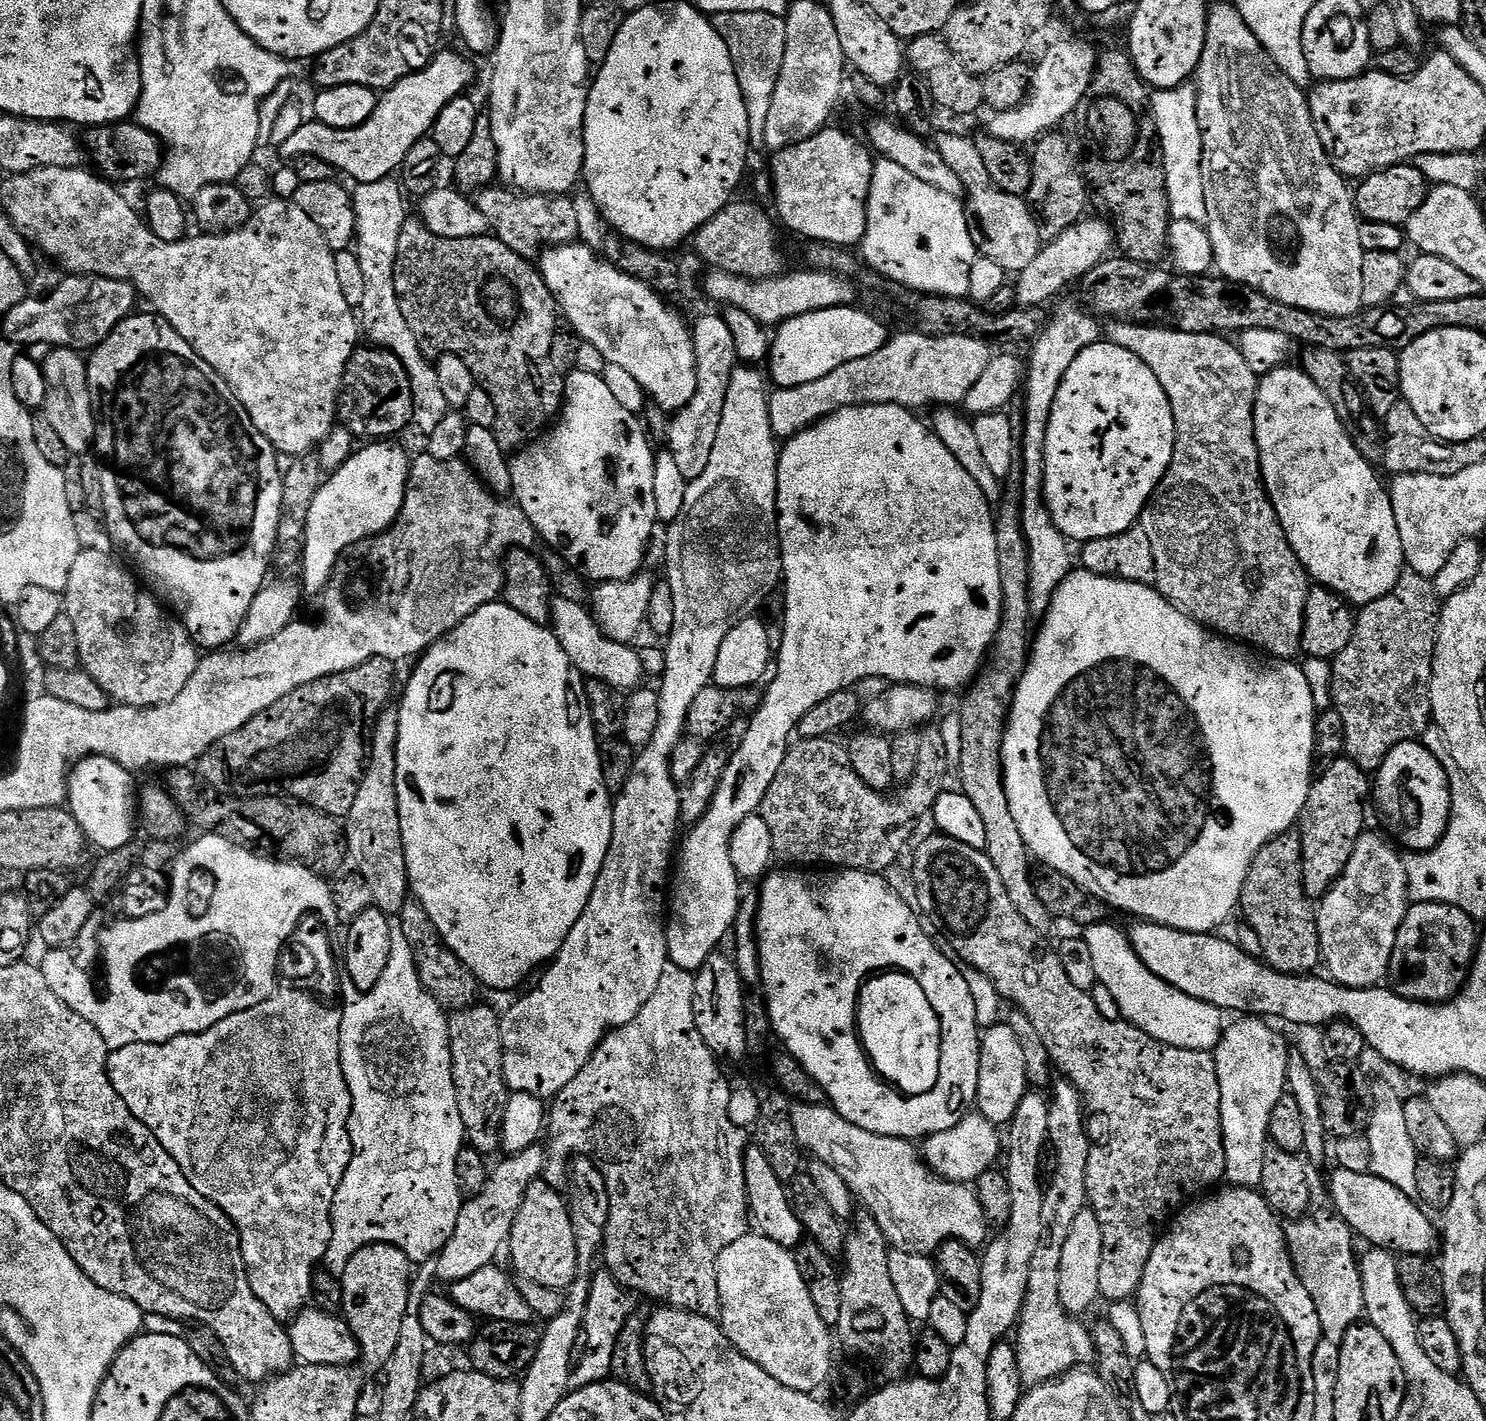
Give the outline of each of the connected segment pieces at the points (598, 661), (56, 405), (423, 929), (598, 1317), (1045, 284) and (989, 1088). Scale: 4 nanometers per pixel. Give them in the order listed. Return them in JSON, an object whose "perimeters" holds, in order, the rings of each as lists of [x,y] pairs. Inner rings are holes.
{"perimeters":[[[[559,598],[552,602],[552,619],[550,627],[562,650],[566,650],[566,658],[588,680],[601,680],[621,690],[635,690],[641,687],[644,676],[644,664],[635,652],[632,644],[614,642],[602,634],[591,611],[578,602],[570,602]]],[[[52,348],[48,357],[43,357],[42,367],[46,374],[46,402],[42,415],[61,436],[69,454],[88,454],[96,443],[98,413],[94,407],[92,391],[88,385],[88,362],[73,348]]],[[[409,898],[402,906],[398,922],[402,926],[402,934],[406,934],[406,942],[410,942],[410,950],[414,954],[414,962],[416,963],[422,986],[440,1003],[440,1007],[444,1009],[445,1013],[451,1014],[477,1003],[479,996],[476,995],[482,992],[480,981],[474,978],[474,974],[468,967],[446,946],[446,942],[440,937],[438,930],[434,926],[434,922],[430,922],[430,914],[426,914],[426,910],[415,898]]],[[[607,1270],[598,1272],[592,1276],[590,1298],[586,1302],[582,1329],[582,1351],[579,1353],[578,1363],[570,1374],[570,1389],[572,1390],[594,1386],[611,1377],[614,1346],[618,1342],[618,1334],[622,1334],[622,1326],[626,1326],[629,1316],[634,1311],[634,1305],[628,1301],[629,1293],[624,1285],[619,1284],[611,1272]]],[[[1085,218],[1079,224],[1070,226],[1070,230],[1066,230],[1062,234],[1058,234],[1058,238],[1047,241],[1041,247],[1038,258],[1034,258],[1034,262],[1030,262],[1030,266],[1026,266],[1026,270],[1022,270],[1015,277],[1016,286],[1016,303],[1022,308],[1038,308],[1047,305],[1047,300],[1055,301],[1060,291],[1067,284],[1075,285],[1084,279],[1084,276],[1094,270],[1094,266],[1098,266],[1109,255],[1108,252],[1114,248],[1114,228],[1108,225],[1109,221],[1104,218],[1096,218],[1100,220],[1091,220]]],[[[1006,1022],[993,1028],[983,1029],[980,1038],[980,1065],[978,1066],[978,1090],[975,1107],[979,1115],[997,1126],[1007,1126],[1018,1110],[1018,1102],[1030,1090],[1026,1078],[1026,1058],[1022,1055],[1022,1045]]]]}

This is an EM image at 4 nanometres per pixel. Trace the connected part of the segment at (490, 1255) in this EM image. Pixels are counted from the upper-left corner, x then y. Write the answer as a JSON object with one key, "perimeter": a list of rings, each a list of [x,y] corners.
{"perimeter":[[[543,1147],[527,1148],[509,1155],[500,1165],[493,1167],[488,1174],[486,1186],[476,1196],[465,1199],[458,1214],[458,1226],[446,1242],[446,1246],[435,1257],[436,1275],[445,1285],[451,1286],[462,1278],[470,1278],[482,1266],[490,1266],[495,1256],[505,1251],[514,1226],[514,1218],[526,1198],[526,1190],[537,1183],[544,1174],[546,1152]]]}

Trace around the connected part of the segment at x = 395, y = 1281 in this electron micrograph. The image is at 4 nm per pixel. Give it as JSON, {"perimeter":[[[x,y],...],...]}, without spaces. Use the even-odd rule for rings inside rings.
{"perimeter":[[[371,1244],[346,1262],[344,1275],[339,1277],[344,1291],[342,1315],[360,1343],[363,1363],[372,1368],[383,1369],[394,1354],[394,1346],[398,1346],[413,1275],[414,1265],[401,1248],[392,1244]]]}

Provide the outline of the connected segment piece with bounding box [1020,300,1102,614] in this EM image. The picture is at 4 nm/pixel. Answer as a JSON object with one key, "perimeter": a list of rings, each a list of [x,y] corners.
{"perimeter":[[[1068,300],[1065,304],[1055,305],[1056,313],[1051,313],[1050,319],[1045,323],[1044,331],[1036,337],[1031,345],[1032,353],[1026,356],[1026,381],[1022,388],[1022,400],[1024,396],[1024,432],[1022,428],[1022,468],[1024,464],[1024,496],[1020,500],[1020,521],[1022,530],[1026,538],[1028,547],[1028,557],[1030,558],[1030,610],[1034,614],[1043,614],[1048,611],[1050,602],[1062,586],[1062,582],[1068,573],[1074,568],[1074,552],[1071,552],[1068,537],[1063,536],[1054,526],[1054,518],[1050,514],[1048,504],[1044,501],[1044,451],[1046,450],[1046,430],[1048,429],[1048,419],[1054,410],[1054,398],[1058,398],[1058,386],[1062,386],[1062,378],[1066,378],[1066,370],[1070,370],[1070,365],[1074,363],[1074,358],[1082,354],[1090,346],[1101,343],[1102,324],[1093,313],[1084,307],[1083,303]]]}

